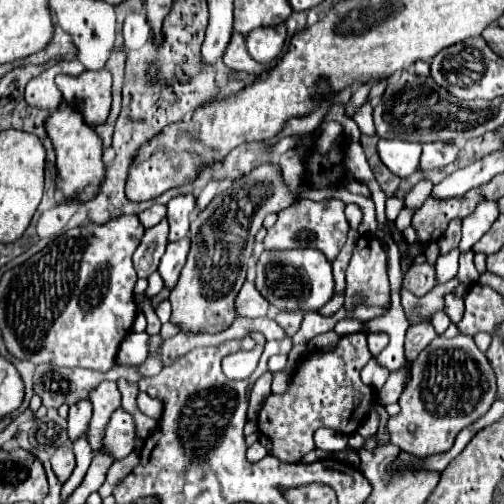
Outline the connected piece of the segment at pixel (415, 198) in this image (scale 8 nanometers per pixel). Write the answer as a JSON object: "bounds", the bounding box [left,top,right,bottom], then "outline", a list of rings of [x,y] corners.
{"bounds":[406,177,432,207],"outline":[[[426,177],[420,179],[420,181],[412,187],[412,191],[406,195],[406,205],[408,205],[408,207],[420,207],[420,205],[428,199],[430,191],[432,191],[432,181],[426,179]]]}

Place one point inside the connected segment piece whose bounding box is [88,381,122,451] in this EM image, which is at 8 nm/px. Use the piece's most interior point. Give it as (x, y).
(105, 397)

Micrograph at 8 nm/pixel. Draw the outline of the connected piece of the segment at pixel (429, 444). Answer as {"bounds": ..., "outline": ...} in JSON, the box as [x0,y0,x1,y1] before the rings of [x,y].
{"bounds":[388,335,496,457],"outline":[[[458,335],[454,339],[436,337],[412,363],[412,379],[408,387],[400,395],[400,413],[388,419],[390,429],[390,443],[398,445],[402,451],[416,455],[416,457],[428,457],[434,453],[444,453],[454,445],[456,435],[472,425],[476,419],[480,419],[490,405],[496,399],[496,377],[490,361],[486,355],[476,347],[472,337]]]}

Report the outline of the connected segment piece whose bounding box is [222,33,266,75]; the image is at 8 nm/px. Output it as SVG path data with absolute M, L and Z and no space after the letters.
M234 33L232 35L232 41L222 57L222 61L230 67L230 69L236 69L236 71L246 71L250 75L262 75L266 71L266 65L260 65L256 63L250 55L248 55L248 49L246 49L246 41L240 33Z

